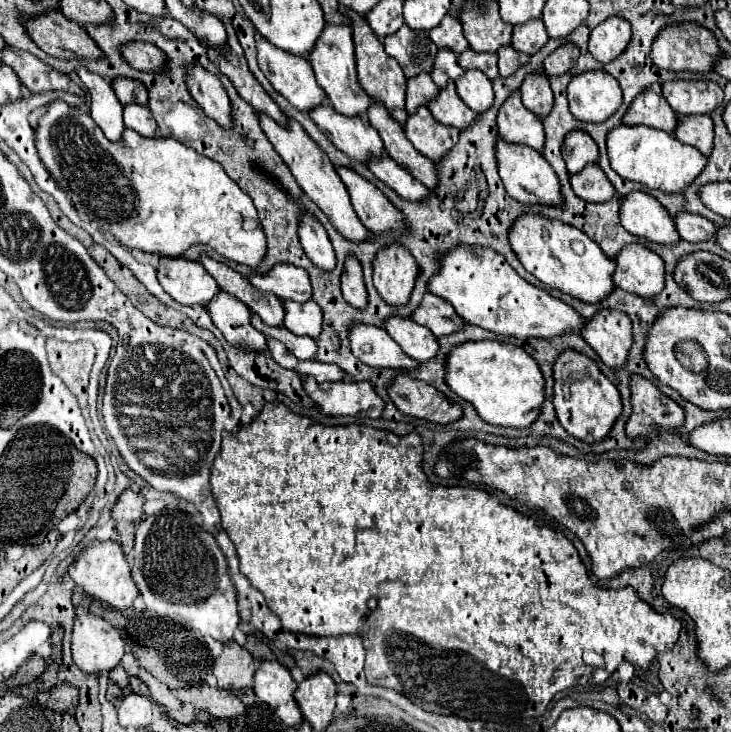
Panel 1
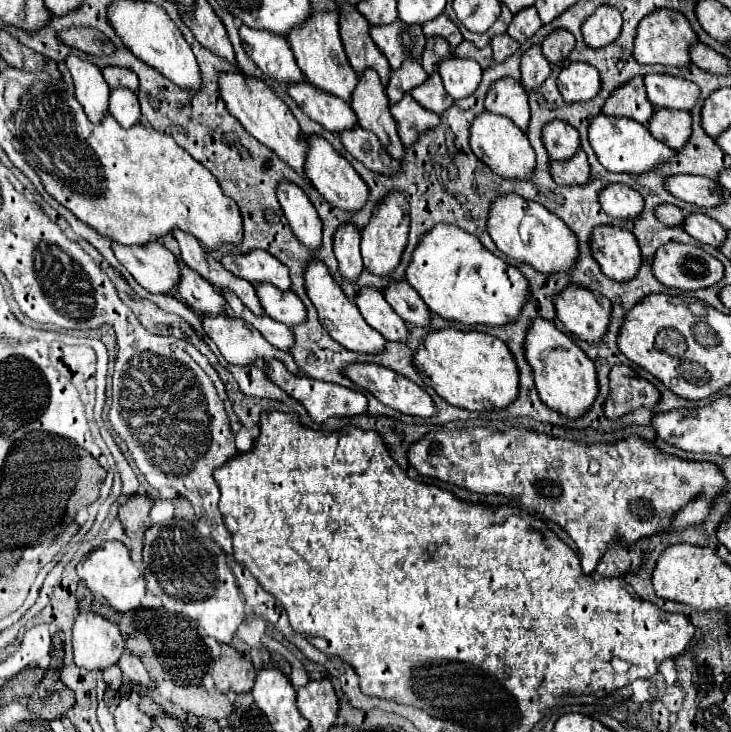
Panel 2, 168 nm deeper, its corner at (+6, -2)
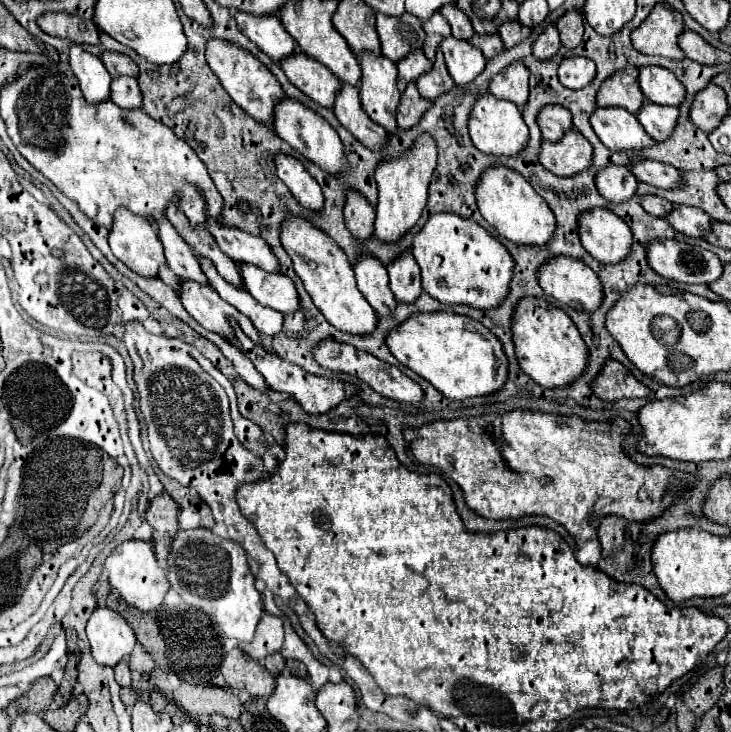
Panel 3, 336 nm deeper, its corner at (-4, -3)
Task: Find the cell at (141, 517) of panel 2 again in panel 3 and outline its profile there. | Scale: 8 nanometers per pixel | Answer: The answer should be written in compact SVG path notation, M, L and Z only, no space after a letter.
M168 495L154 497L150 501L150 505L148 505L146 515L144 515L144 519L154 529L154 533L152 533L152 547L154 547L156 559L160 563L164 563L168 559L168 549L170 549L172 537L178 531L176 515L178 515L178 505Z

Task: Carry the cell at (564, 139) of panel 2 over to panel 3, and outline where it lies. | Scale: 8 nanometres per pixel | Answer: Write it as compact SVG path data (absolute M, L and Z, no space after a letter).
M560 105L544 107L538 115L538 125L540 125L542 137L546 141L554 141L554 143L560 141L568 129L574 129L570 111L560 107Z

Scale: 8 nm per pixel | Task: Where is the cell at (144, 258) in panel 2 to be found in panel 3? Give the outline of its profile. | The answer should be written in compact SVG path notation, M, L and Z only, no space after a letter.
M116 211L108 241L112 253L142 277L156 279L160 265L166 263L164 247L150 221L128 211Z

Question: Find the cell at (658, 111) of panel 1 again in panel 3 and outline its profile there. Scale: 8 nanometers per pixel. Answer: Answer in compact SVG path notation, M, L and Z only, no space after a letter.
M626 67L616 71L598 91L598 105L600 107L622 107L634 115L638 115L640 107L644 105L644 93L640 91L638 83L638 69Z

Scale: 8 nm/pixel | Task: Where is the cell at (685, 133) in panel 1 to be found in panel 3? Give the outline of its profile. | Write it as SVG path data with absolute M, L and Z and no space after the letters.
M644 103L644 107L638 113L638 121L644 125L646 133L652 135L656 141L668 139L672 135L676 123L678 123L680 109L678 107L664 107L654 103Z

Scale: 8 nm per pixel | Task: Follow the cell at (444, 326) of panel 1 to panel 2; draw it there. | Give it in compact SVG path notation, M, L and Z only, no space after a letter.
M406 280L392 282L382 292L384 292L386 302L394 308L394 312L406 324L412 324L412 326L426 326L428 324L430 310L422 302L422 298L418 296L418 292Z

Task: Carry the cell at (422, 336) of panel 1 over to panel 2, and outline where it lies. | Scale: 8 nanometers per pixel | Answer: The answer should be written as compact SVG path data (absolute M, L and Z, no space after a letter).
M364 286L356 292L356 306L364 320L378 330L386 340L408 340L408 328L402 318L384 300L382 292L372 286Z

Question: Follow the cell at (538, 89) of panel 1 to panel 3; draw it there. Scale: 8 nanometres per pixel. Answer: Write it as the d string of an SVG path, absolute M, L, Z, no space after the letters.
M548 25L544 29L544 33L536 39L534 47L532 47L532 53L538 61L548 61L552 59L556 53L560 51L560 39L558 39L558 31L554 25Z

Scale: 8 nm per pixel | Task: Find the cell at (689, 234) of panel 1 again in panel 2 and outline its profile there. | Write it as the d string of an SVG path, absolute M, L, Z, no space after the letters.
M660 204L654 210L654 216L666 226L682 226L682 210L672 204Z

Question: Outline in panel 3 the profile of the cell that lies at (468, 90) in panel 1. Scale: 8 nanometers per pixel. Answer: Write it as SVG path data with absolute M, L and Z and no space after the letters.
M448 37L444 39L440 49L446 57L446 67L456 87L466 87L468 83L472 83L486 67L486 57L468 41Z

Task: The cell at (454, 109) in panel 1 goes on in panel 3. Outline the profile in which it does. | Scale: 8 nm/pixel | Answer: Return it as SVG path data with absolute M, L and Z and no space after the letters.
M440 49L436 51L436 63L434 63L432 71L424 73L416 81L416 87L418 87L420 95L424 95L424 99L430 99L430 101L436 101L440 95L444 95L444 91L452 91L456 87L444 65L444 55Z

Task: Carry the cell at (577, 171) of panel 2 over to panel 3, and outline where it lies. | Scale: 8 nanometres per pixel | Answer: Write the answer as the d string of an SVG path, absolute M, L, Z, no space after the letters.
M566 131L556 143L542 141L540 163L560 177L578 175L592 165L592 145L578 131Z

